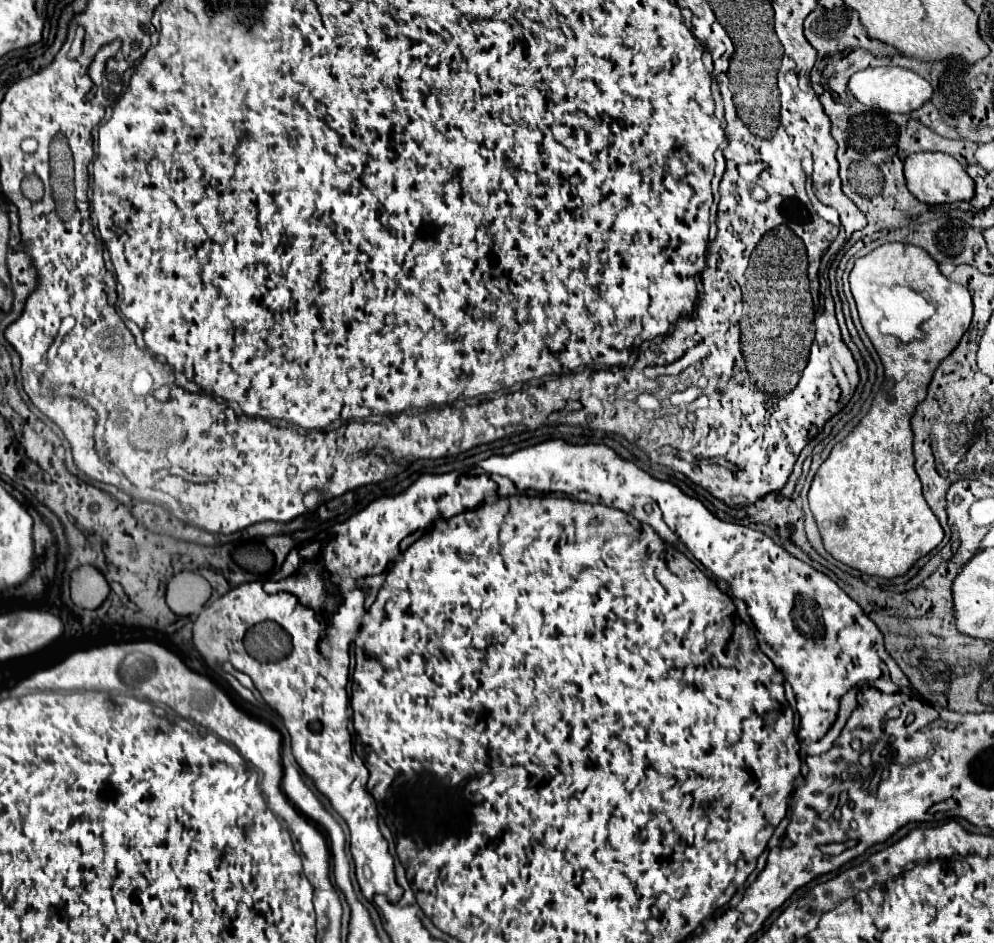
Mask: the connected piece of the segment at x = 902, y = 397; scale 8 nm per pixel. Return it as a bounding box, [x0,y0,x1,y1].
[808,243,972,579]

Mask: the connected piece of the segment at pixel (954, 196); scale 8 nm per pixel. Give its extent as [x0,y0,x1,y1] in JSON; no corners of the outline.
[904,151,974,205]

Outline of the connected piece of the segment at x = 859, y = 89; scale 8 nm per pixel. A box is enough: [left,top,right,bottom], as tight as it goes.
[848,67,934,113]

